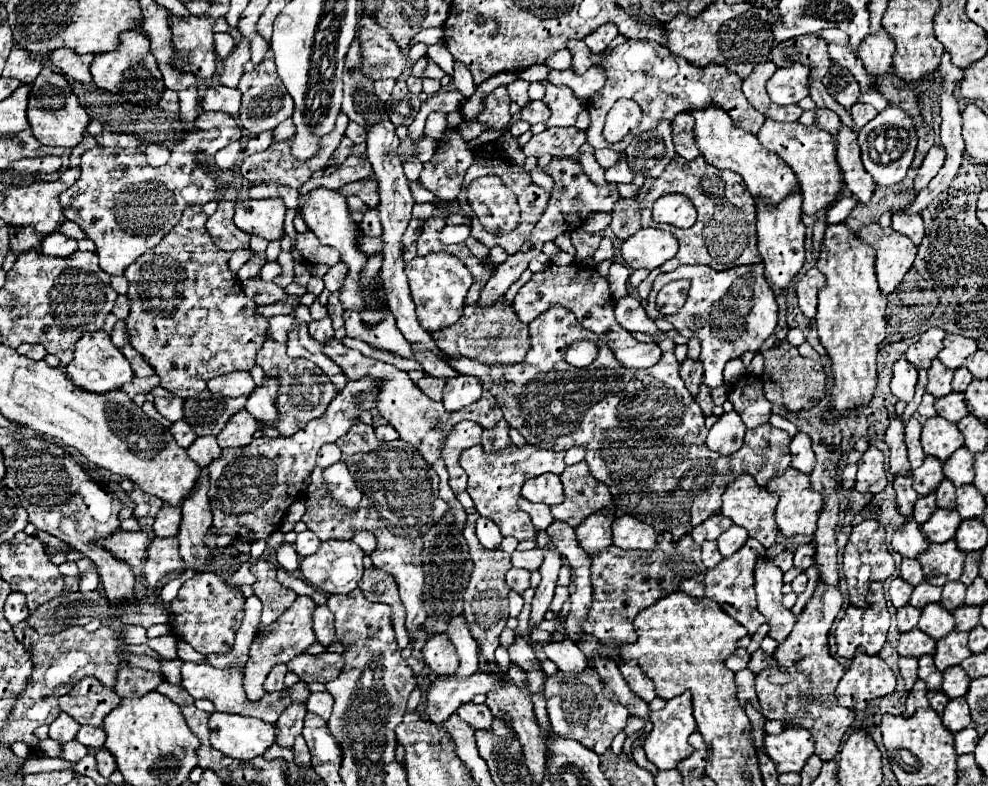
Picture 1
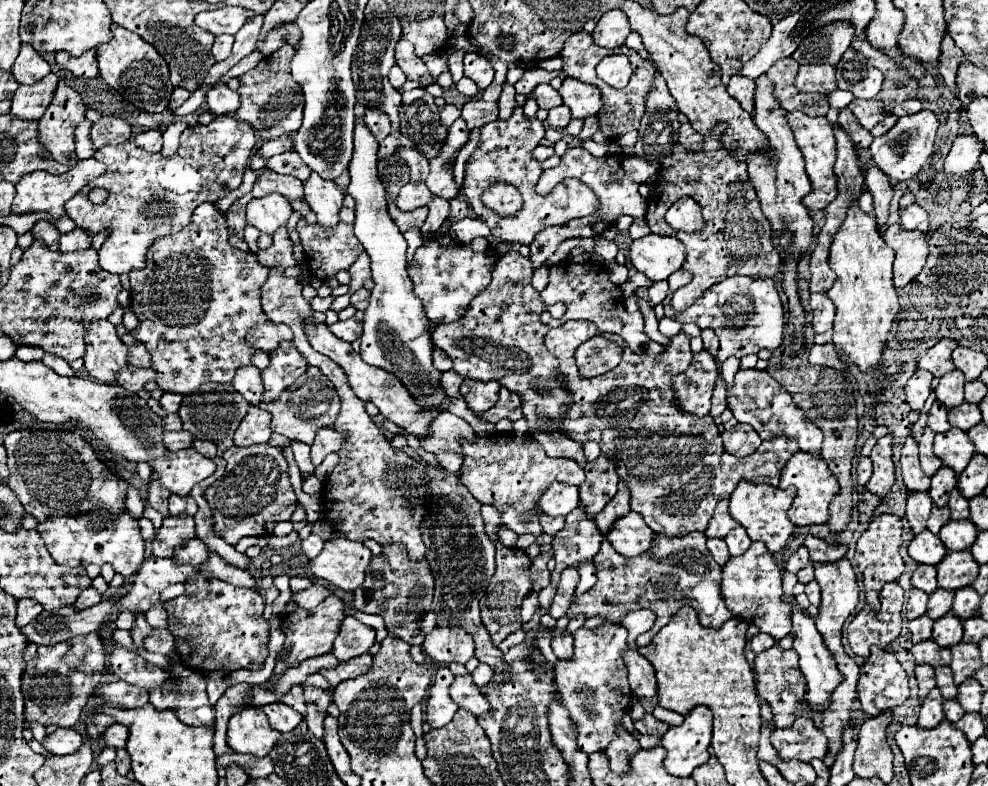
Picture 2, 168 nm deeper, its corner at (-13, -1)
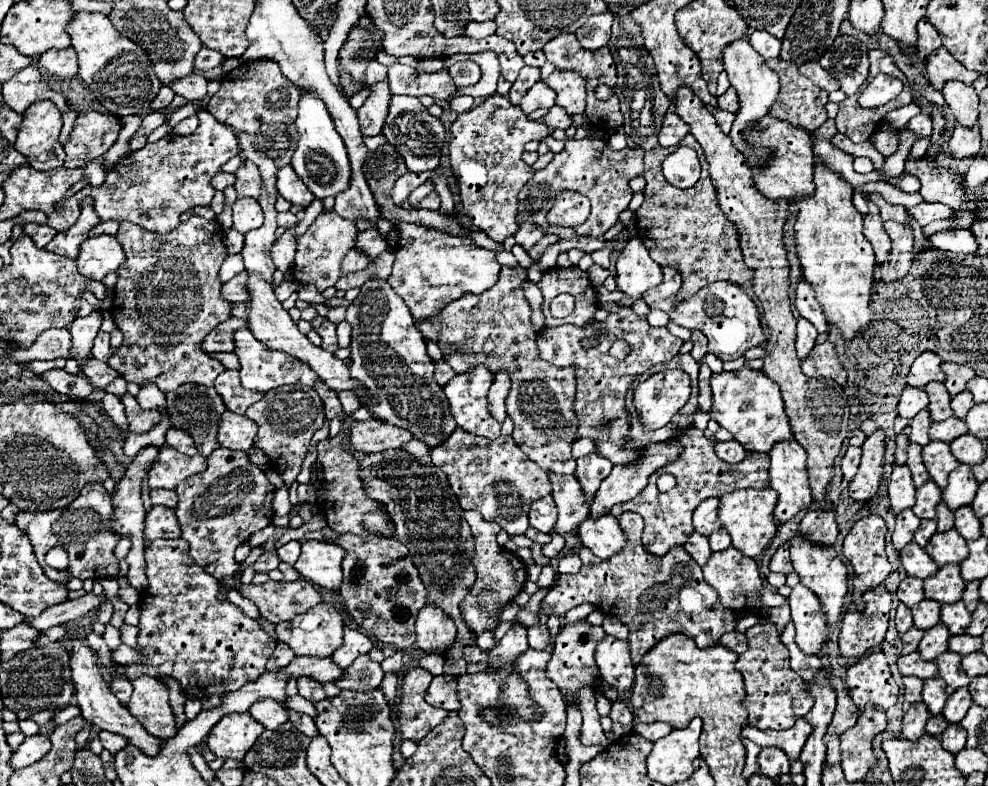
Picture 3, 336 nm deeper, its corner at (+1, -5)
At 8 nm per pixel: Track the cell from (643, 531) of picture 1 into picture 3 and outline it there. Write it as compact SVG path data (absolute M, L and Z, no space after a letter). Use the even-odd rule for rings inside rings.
M602 515L602 519L596 521L586 519L586 523L578 527L578 535L582 545L600 559L610 559L626 547L626 533L614 515Z

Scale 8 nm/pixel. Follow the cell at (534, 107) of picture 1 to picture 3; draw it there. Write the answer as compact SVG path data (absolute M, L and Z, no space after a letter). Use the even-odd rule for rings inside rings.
M552 107L544 117L542 121L550 127L550 129L568 129L572 125L572 119L570 115L566 115L566 111L562 111L560 107Z

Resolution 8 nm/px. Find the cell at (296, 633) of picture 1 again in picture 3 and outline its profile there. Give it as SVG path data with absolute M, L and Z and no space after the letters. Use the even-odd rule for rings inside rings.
M318 603L292 621L276 625L276 639L290 645L294 653L308 657L330 657L342 645L342 615L330 603Z

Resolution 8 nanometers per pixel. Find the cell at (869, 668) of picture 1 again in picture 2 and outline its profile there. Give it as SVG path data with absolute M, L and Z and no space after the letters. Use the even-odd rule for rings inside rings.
M874 647L862 665L858 679L858 699L862 711L876 717L886 709L902 705L908 697L908 675L896 655Z

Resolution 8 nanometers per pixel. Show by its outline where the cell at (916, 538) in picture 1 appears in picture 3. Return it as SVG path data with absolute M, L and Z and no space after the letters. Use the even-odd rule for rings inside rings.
M914 541L910 545L906 545L902 551L900 551L900 559L902 559L902 565L906 569L906 573L910 577L920 577L920 579L926 579L930 575L934 575L934 571L938 571L938 565L930 559L930 555L918 547Z

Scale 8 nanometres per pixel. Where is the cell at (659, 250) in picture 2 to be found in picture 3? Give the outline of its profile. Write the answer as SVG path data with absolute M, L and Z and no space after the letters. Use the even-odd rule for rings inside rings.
M638 237L628 239L616 261L618 289L632 299L640 299L648 289L662 283L662 267L650 257Z

